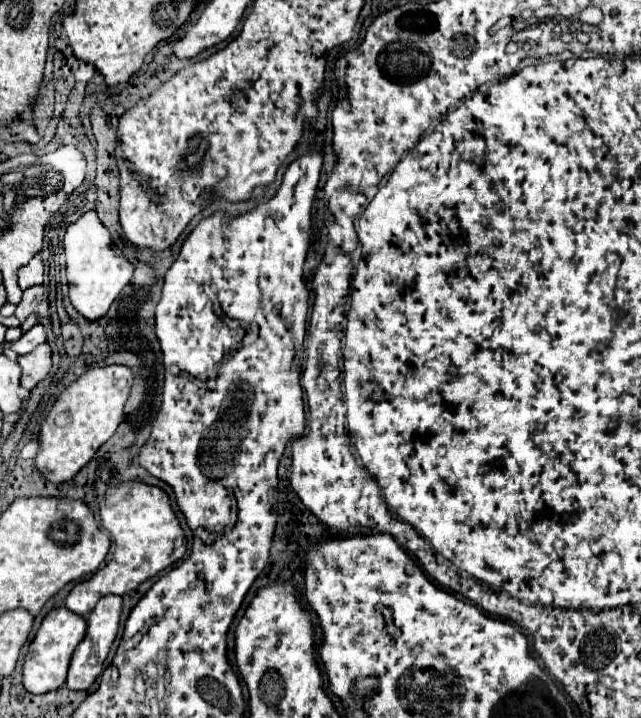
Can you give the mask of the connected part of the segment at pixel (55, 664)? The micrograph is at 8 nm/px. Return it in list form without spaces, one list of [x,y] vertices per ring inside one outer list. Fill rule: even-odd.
[[[54,607],[44,619],[42,625],[32,639],[28,653],[24,657],[24,669],[22,669],[22,685],[34,695],[42,695],[48,691],[56,691],[66,681],[66,671],[70,665],[70,657],[76,649],[76,645],[82,641],[86,633],[86,619],[72,613],[66,607]]]

